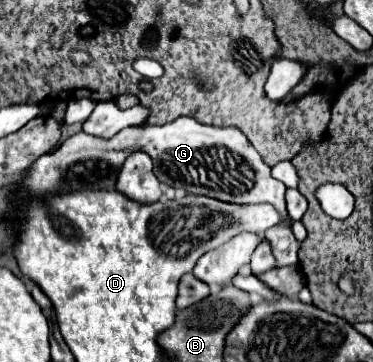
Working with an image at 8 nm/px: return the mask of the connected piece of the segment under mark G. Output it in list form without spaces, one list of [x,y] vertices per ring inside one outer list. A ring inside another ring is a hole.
[[[178,117],[176,121],[162,125],[162,127],[128,127],[116,133],[112,139],[100,139],[100,137],[84,137],[84,133],[76,133],[68,137],[58,149],[54,151],[76,151],[76,145],[80,145],[80,153],[46,153],[42,155],[24,175],[24,187],[26,187],[26,199],[30,197],[48,197],[48,195],[60,195],[70,191],[82,191],[82,189],[114,189],[120,165],[124,159],[142,149],[146,151],[154,161],[154,173],[156,177],[170,185],[170,187],[182,187],[186,193],[206,195],[220,201],[232,201],[232,203],[272,203],[276,211],[282,215],[282,223],[268,229],[264,236],[272,241],[274,257],[278,267],[294,265],[298,263],[298,247],[300,241],[294,237],[292,227],[288,223],[288,211],[286,211],[286,185],[278,183],[270,175],[270,167],[266,161],[254,151],[252,143],[238,131],[238,127],[214,127],[206,123],[198,123],[190,117]]]

